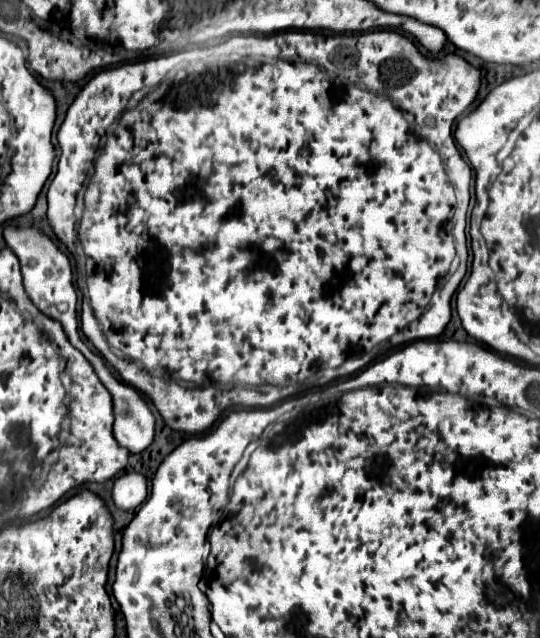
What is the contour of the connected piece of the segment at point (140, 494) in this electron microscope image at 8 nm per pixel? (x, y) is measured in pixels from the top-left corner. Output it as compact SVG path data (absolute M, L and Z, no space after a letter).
M125 472L115 480L111 496L119 510L135 510L147 498L145 478L137 472Z

